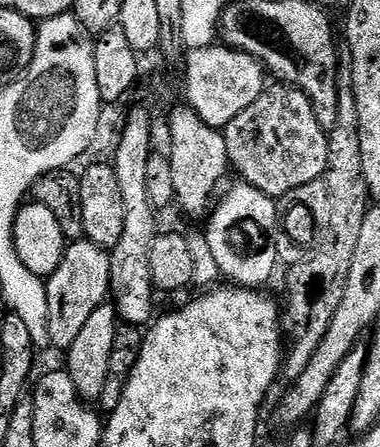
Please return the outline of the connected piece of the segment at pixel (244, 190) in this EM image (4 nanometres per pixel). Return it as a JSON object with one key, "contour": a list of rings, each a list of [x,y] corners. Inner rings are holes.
{"contour":[[[237,181],[237,184],[225,196],[223,195],[216,200],[204,224],[206,225],[204,246],[209,247],[211,253],[215,253],[215,265],[219,265],[222,276],[230,284],[250,289],[262,288],[262,284],[272,277],[273,270],[277,267],[278,204],[273,197],[244,181]],[[244,223],[257,230],[257,255],[240,255],[236,245],[233,244],[233,230],[243,226]]]}

